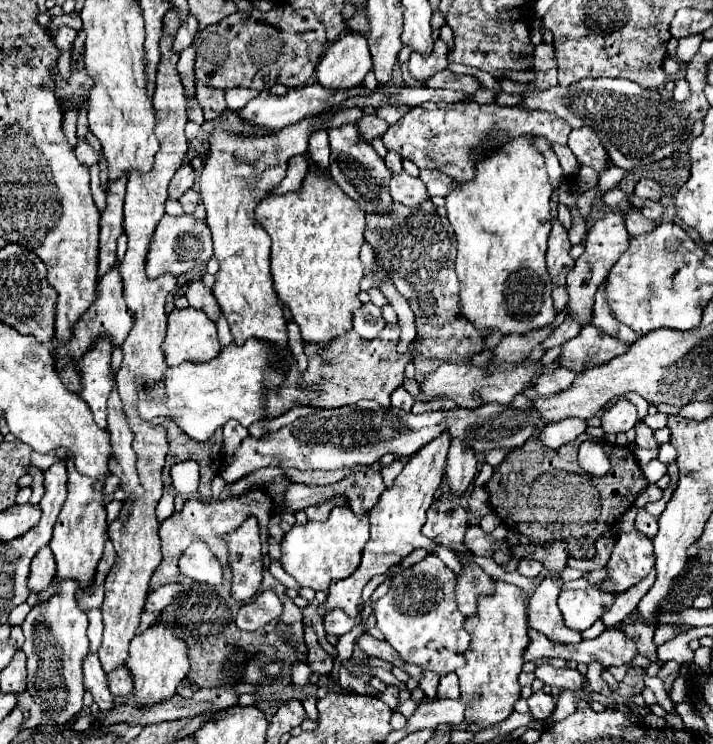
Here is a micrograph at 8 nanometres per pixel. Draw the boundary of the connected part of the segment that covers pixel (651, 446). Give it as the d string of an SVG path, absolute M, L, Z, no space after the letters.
M642 420L636 424L636 444L640 448L648 448L648 450L656 450L658 448L658 442L654 440L652 430Z

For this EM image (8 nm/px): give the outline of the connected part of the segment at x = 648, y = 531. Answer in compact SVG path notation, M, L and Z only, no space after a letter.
M640 508L640 510L638 510L636 526L638 526L638 530L644 532L644 536L648 536L648 538L654 538L656 532L658 532L658 520L656 520L656 516L648 514L646 508Z

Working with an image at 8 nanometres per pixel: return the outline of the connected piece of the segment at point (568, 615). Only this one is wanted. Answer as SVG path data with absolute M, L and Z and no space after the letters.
M596 588L562 590L558 598L558 608L568 628L584 632L608 610L608 606L612 606L612 602L614 594Z

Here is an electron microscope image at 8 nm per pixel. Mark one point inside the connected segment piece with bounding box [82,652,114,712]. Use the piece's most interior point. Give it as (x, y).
(95, 683)

